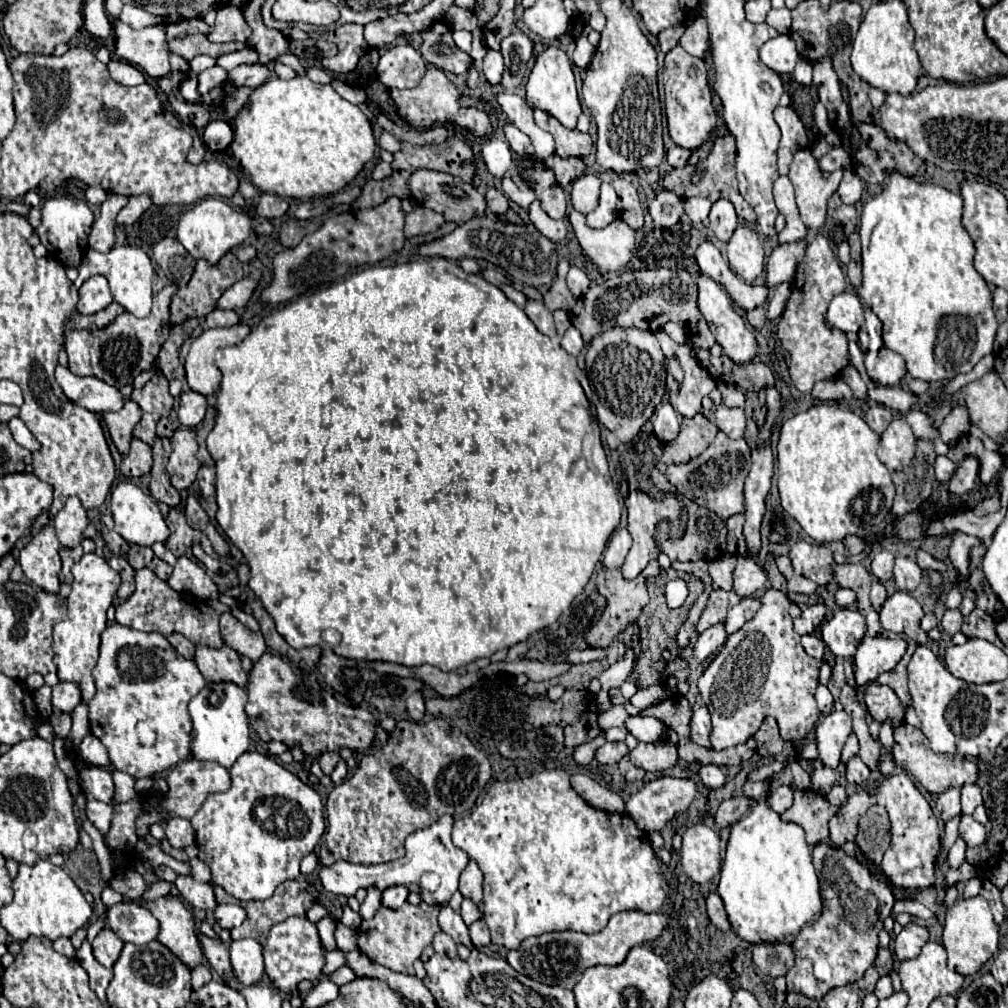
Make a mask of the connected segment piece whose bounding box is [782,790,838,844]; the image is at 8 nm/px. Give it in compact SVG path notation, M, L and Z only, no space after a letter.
M796 790L794 804L782 814L784 822L800 824L806 832L808 844L818 844L828 840L828 820L838 812L822 794L814 790Z

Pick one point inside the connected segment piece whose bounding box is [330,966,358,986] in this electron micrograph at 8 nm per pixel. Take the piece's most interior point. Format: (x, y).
(344, 975)

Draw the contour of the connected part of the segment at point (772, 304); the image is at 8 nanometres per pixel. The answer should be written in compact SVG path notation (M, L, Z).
M780 284L780 286L776 286L776 290L772 292L770 302L768 302L768 306L766 306L766 318L768 318L768 320L778 318L778 316L784 312L784 306L786 306L788 298L790 298L790 284Z

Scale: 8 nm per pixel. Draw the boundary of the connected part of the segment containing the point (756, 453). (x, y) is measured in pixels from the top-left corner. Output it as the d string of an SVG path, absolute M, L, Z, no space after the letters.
M770 444L752 448L752 468L746 478L744 498L746 498L746 524L744 536L748 542L748 550L756 554L760 550L760 522L764 516L764 500L770 490L770 480L774 474L774 458Z

